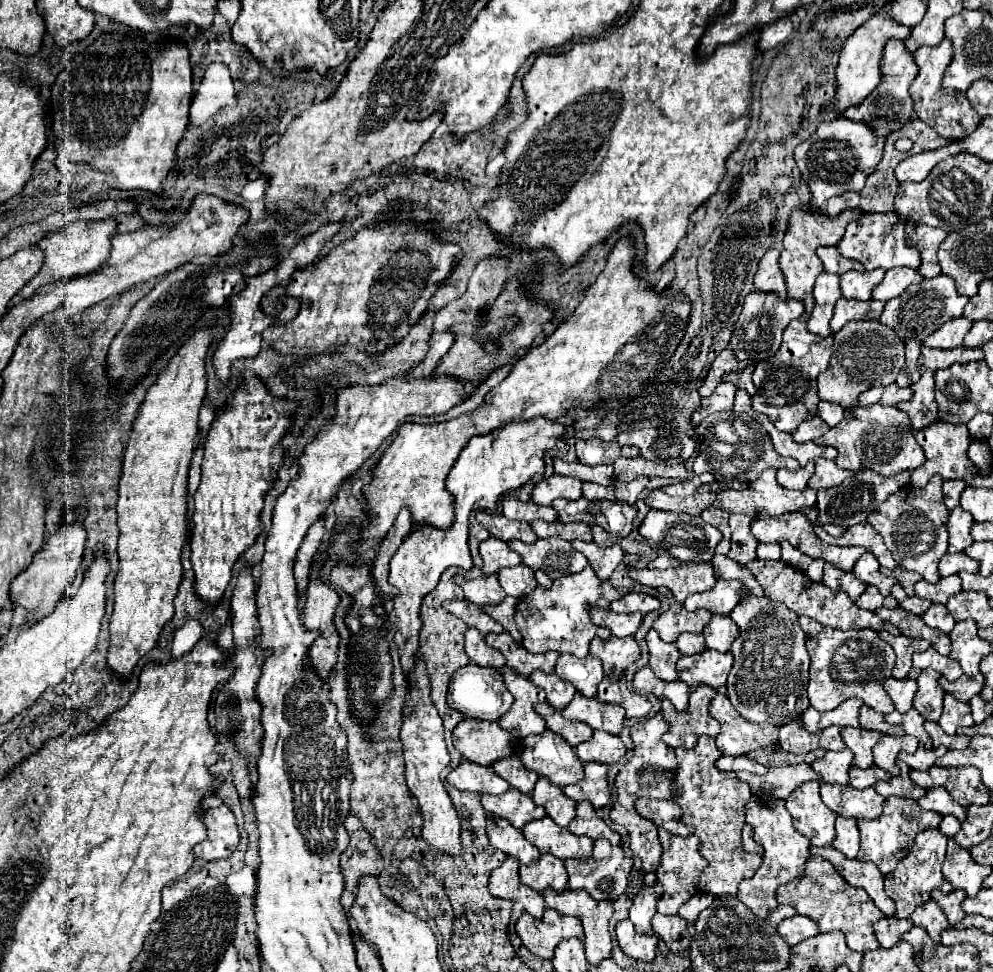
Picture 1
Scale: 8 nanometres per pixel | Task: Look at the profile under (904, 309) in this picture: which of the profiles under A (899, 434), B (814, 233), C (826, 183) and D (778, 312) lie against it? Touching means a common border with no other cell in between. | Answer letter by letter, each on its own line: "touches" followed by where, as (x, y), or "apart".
A: apart
B: apart
C: apart
D: apart

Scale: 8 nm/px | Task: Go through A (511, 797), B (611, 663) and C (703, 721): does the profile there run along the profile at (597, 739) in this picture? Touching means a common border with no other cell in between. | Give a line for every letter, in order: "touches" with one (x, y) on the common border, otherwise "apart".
A: apart
B: apart
C: apart

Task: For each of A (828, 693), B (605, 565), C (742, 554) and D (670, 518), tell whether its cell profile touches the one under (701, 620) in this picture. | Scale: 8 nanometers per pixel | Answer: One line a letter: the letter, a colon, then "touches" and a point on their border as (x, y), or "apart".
A: apart
B: apart
C: apart
D: apart

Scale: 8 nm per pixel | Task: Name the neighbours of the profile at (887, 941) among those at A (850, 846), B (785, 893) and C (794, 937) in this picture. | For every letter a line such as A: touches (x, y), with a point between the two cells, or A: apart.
A: apart
B: touches (875, 931)
C: apart

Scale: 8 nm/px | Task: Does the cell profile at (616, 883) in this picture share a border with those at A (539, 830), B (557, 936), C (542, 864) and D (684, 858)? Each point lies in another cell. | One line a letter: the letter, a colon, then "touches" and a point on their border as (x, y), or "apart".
A: touches (582, 857)
B: apart
C: touches (566, 874)
D: apart

